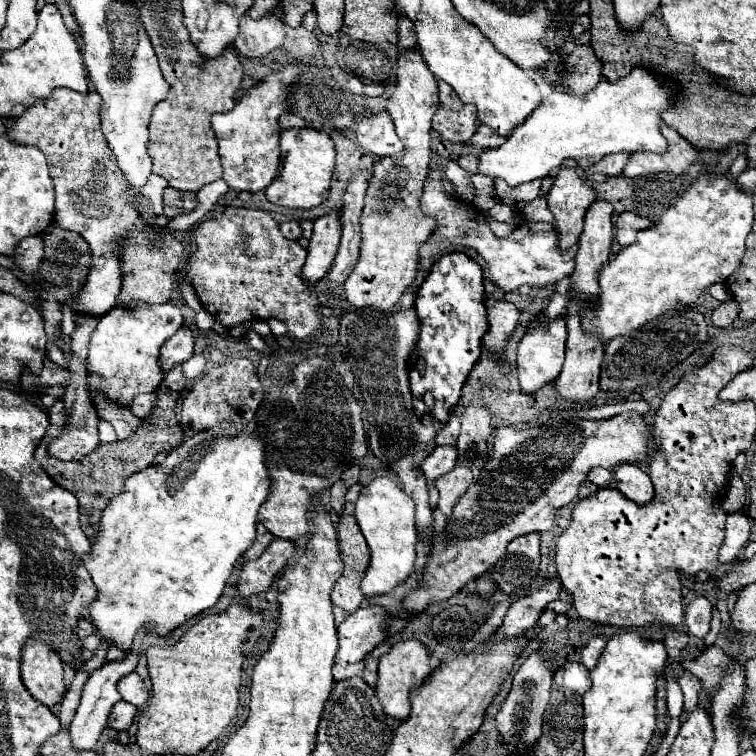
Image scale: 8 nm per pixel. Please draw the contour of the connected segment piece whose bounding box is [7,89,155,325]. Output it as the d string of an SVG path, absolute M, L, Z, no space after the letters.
M71 89L51 91L47 99L33 103L17 119L17 123L7 131L17 143L27 143L39 147L47 161L51 179L55 183L57 203L55 203L55 223L65 231L79 233L91 247L93 259L79 293L73 295L73 323L79 317L103 317L117 303L121 291L121 265L119 265L119 243L129 229L139 229L143 233L155 231L147 221L139 221L139 213L134 203L136 190L127 183L123 171L115 163L115 155L107 147L101 133L99 119L99 93L75 93Z

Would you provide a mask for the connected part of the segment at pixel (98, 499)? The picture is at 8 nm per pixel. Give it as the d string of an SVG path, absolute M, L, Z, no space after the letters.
M161 385L161 387L155 391L155 395L157 395L157 409L155 409L153 417L147 419L147 421L135 431L135 435L131 435L131 437L125 439L125 441L111 443L111 445L99 445L91 455L87 455L87 457L83 457L81 461L75 461L75 463L57 461L57 459L51 459L51 457L47 455L47 445L49 445L49 441L52 441L61 434L67 416L66 411L65 419L63 419L63 417L57 417L57 415L49 415L48 413L51 426L47 429L47 431L49 431L48 434L41 439L41 443L39 443L39 447L37 447L37 451L35 451L35 459L39 461L39 465L47 471L47 475L49 475L57 485L61 485L63 489L67 489L67 491L71 491L73 495L77 495L77 499L79 499L79 513L81 513L81 515L79 515L79 521L81 521L81 527L83 527L85 535L89 537L89 541L93 541L95 535L97 535L101 511L103 511L103 507L107 505L107 501L111 499L111 495L123 491L123 481L125 481L129 475L133 475L133 473L137 473L137 471L143 471L143 469L147 469L149 465L153 465L155 457L157 457L161 451L171 451L175 445L179 445L179 443L183 441L183 435L181 435L183 429L179 429L179 423L177 423L177 417L175 417L175 399L177 399L177 397L171 395L165 385Z

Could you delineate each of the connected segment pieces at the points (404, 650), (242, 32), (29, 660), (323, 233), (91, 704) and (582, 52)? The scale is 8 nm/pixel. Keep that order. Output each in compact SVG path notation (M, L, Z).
M399 641L379 659L379 681L375 693L383 703L383 711L395 719L407 719L411 711L409 691L411 687L423 683L423 679L431 673L431 657L427 647L421 641Z
M243 15L239 23L239 35L235 39L235 51L243 57L263 57L273 49L279 49L285 39L285 25L275 15L263 19L251 19Z
M27 639L21 655L21 679L29 693L47 707L61 701L65 693L63 663L53 647Z
M329 213L315 221L313 237L307 247L309 255L303 267L303 279L309 285L319 283L331 269L341 241L341 223L337 213Z
M133 645L131 651L125 655L123 661L113 661L113 663L105 663L101 665L99 669L95 669L91 673L91 677L87 679L85 687L83 687L83 697L81 697L81 703L77 707L77 713L69 725L69 733L71 733L71 741L77 749L93 749L103 727L107 725L107 717L109 717L109 711L111 707L121 701L121 695L117 691L117 681L129 673L135 671L135 663L139 659L139 645Z
M575 45L565 61L561 87L573 95L587 95L601 81L601 61L591 45Z

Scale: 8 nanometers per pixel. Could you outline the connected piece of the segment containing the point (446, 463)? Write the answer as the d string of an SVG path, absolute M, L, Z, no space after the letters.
M451 445L435 447L435 451L421 463L421 471L427 481L437 481L441 475L449 473L455 467L457 449Z

